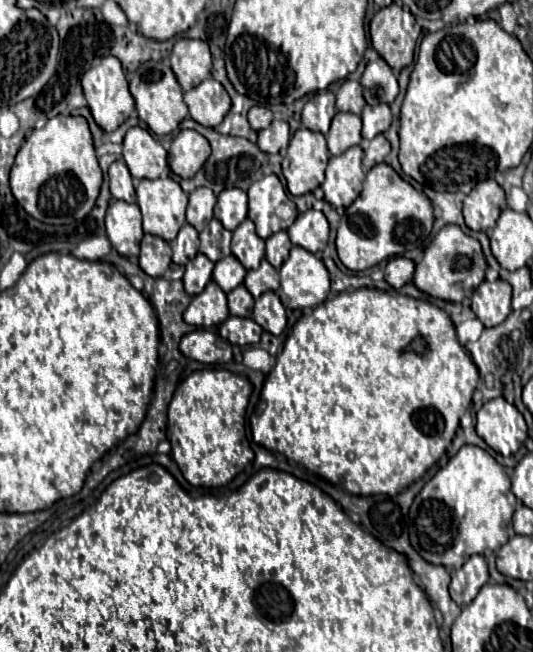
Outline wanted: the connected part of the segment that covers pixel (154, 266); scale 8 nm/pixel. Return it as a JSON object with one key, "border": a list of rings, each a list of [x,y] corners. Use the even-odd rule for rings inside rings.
{"border":[[[144,235],[142,239],[142,253],[140,253],[140,267],[150,277],[162,277],[162,273],[172,263],[170,245],[154,235]]]}

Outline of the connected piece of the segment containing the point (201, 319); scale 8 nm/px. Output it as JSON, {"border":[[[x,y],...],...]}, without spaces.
{"border":[[[210,281],[202,293],[192,297],[192,303],[184,311],[184,321],[194,327],[210,329],[228,319],[228,315],[226,293],[214,281]]]}

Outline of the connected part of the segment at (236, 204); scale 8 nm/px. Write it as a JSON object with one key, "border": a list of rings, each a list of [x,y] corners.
{"border":[[[238,187],[222,191],[218,195],[218,203],[214,207],[214,217],[228,231],[234,231],[248,217],[248,197],[246,197],[246,191],[240,191]]]}

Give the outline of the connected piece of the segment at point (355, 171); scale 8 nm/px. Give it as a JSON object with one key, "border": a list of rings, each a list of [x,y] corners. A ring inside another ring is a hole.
{"border":[[[358,145],[350,147],[338,157],[330,157],[330,163],[326,167],[326,179],[322,183],[326,201],[336,209],[348,207],[360,195],[364,177],[362,149]]]}

